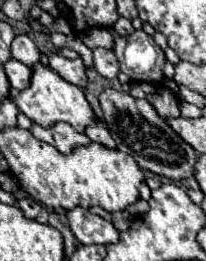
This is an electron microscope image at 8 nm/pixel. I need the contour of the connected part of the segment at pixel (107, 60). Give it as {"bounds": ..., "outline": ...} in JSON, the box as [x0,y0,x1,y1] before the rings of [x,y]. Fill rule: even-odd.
{"bounds":[94,48,120,80],"outline":[[[96,48],[94,50],[94,68],[108,80],[116,78],[120,72],[120,64],[118,64],[118,58],[114,56],[114,50]]]}

